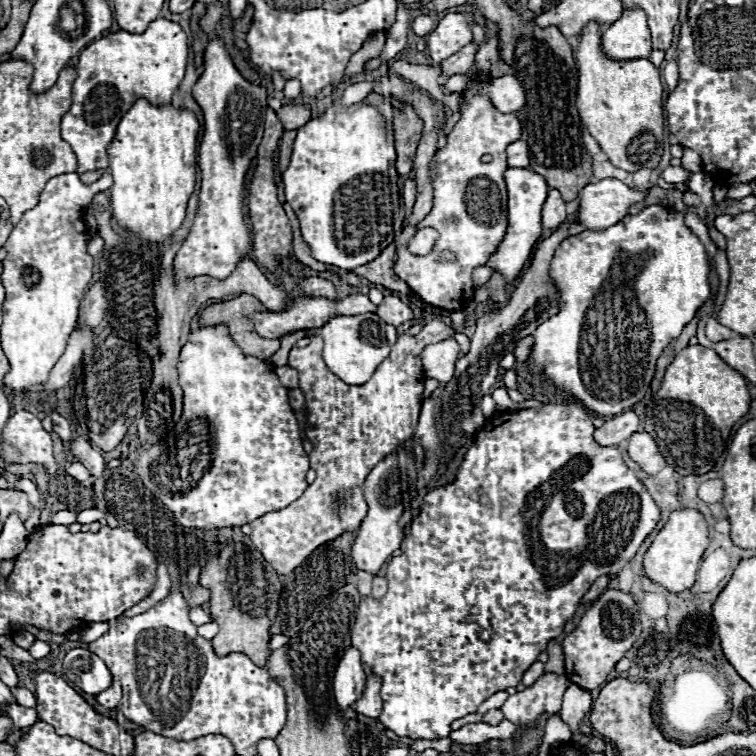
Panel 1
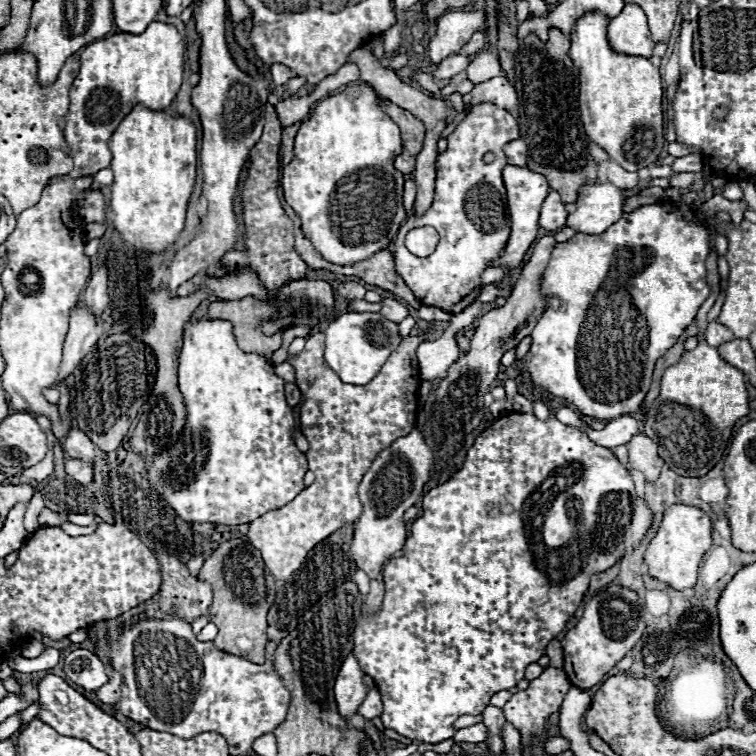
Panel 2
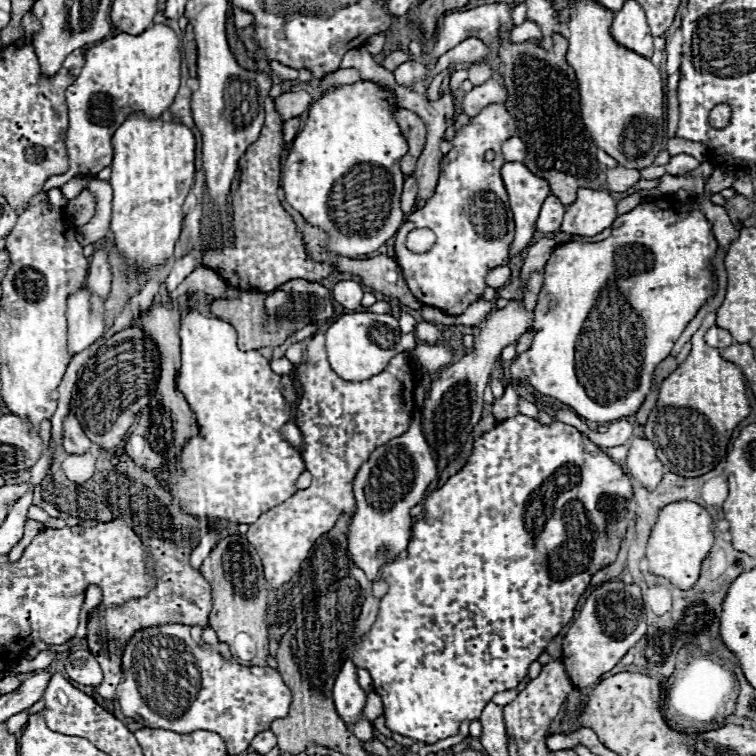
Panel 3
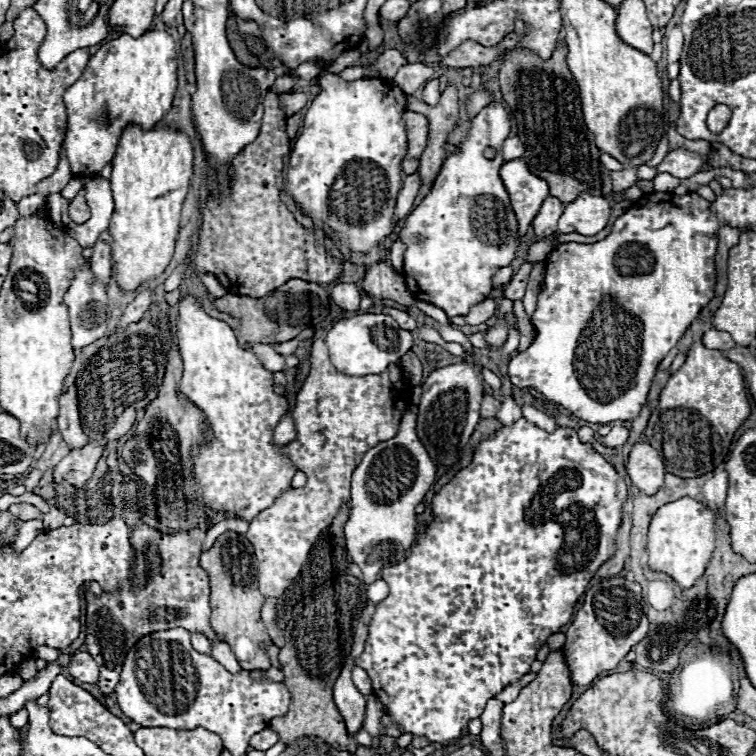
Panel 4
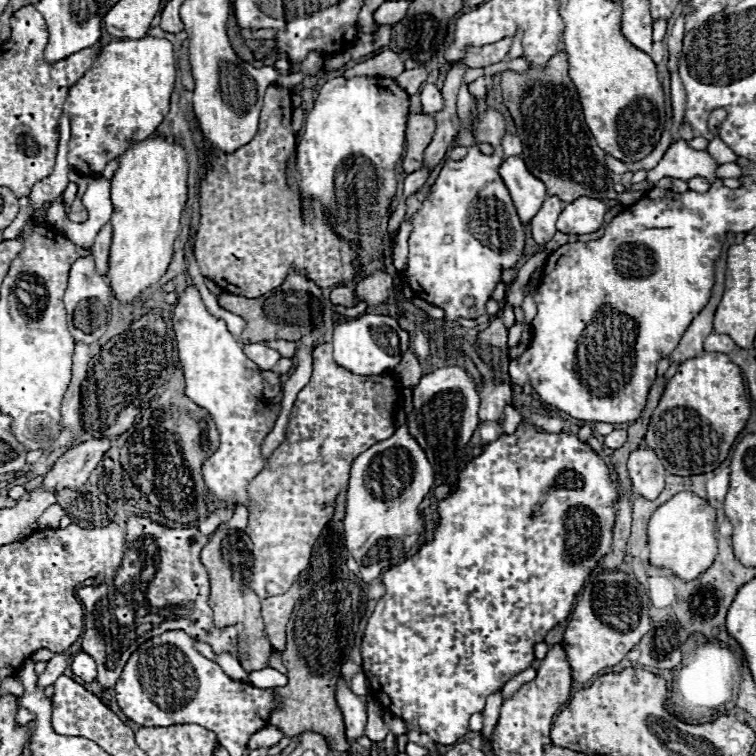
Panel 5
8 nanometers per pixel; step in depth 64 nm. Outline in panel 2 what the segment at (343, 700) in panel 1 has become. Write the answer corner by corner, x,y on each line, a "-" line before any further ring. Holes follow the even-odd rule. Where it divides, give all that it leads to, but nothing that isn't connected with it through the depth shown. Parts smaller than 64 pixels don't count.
348,654
340,666
340,672
336,676
336,686
334,686
338,710
344,718
354,714
358,710
358,706
364,702
368,688
366,688
362,678
364,678
364,674
358,666
356,656

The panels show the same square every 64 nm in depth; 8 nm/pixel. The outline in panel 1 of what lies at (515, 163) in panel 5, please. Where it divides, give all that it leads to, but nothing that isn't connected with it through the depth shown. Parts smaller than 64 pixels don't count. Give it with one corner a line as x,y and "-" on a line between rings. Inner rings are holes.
508,168
504,178
508,186
508,228
506,228
504,240
500,242
496,252
490,256
486,266
500,272
504,278
504,284
512,284
518,278
518,274
524,270
526,262
530,260
534,244
542,236
542,206
550,188
540,174
524,168

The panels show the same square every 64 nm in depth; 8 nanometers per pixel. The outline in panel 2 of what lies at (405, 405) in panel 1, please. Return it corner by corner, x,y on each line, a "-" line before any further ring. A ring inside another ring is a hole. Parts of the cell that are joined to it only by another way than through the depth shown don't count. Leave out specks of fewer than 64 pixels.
432,324
426,333
404,338
402,344
396,348
396,352
392,352
392,356
386,360
386,364
380,368
380,372
366,386
344,384
328,368
328,364
324,362
324,334
322,332
314,332
308,338
306,348
300,354
288,356
288,362
296,370
296,384
298,384
298,388
302,388
304,400
302,400
302,410
300,410
300,416
302,416
300,428
302,428
302,434
310,442
310,450
306,452
306,458
308,458
310,470
316,474
316,480
312,486
304,488
290,504
286,504
274,512
266,512
264,516
250,522
250,530
246,536
252,542
252,546
262,552
264,564
276,580
286,580
294,570
298,570
302,566
302,562
306,560
308,552
316,544
320,544
320,540
332,536
332,532
340,530
344,524
356,524
356,520
362,514
358,486
360,486
364,472
368,472
368,468
372,466
372,460
384,448
388,448
388,444
392,444
392,440
408,436
408,432
412,432
412,428
416,426
416,410
418,410
416,400
418,400
420,382
422,382
420,370
418,370
416,348
422,342
436,340
440,336
442,336
442,326

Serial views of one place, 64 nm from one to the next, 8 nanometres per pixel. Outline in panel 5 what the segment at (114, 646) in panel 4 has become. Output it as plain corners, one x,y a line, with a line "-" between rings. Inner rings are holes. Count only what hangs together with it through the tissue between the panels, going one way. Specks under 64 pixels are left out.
132,516
126,522
126,554
122,560
122,566
118,568
118,574
114,578
114,588
94,588
84,586
78,590
78,598
82,600
86,608
84,616
84,636
82,636
82,650
90,654
98,664
98,682
108,690
114,688
122,668
126,666
128,658
140,644
146,640
168,632
168,630
184,630
192,638
204,640
212,646
214,652
230,652
238,658
236,644
238,634
242,630
240,624
228,626
228,628
216,628
212,622
212,610
208,606
210,596
210,584
206,568
200,564
200,550
208,544
208,538
198,528
164,528
160,524
150,522
148,518

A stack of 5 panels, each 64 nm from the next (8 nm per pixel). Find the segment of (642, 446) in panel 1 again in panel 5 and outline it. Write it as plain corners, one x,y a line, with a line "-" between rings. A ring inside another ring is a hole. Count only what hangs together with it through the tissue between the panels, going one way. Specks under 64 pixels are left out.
638,448
630,454
628,476
634,492
648,500
656,500
656,496
664,490
664,466
652,448

